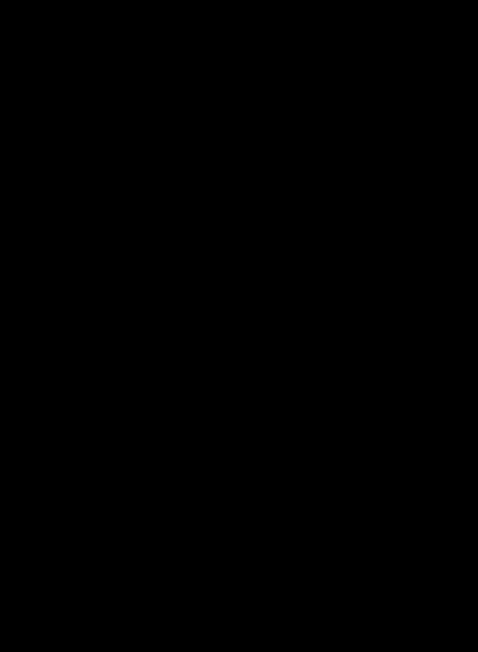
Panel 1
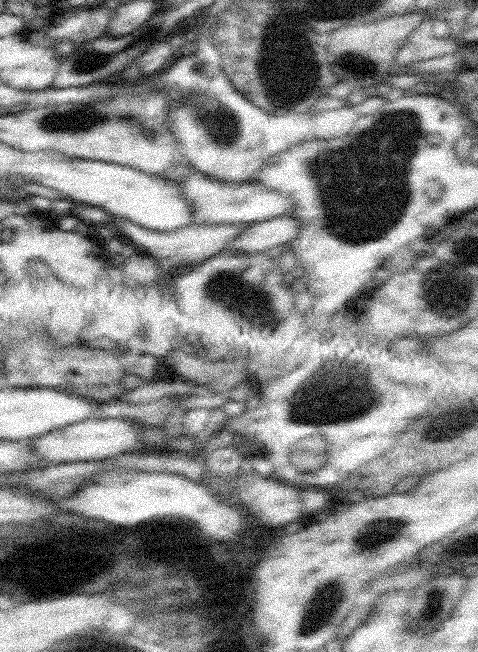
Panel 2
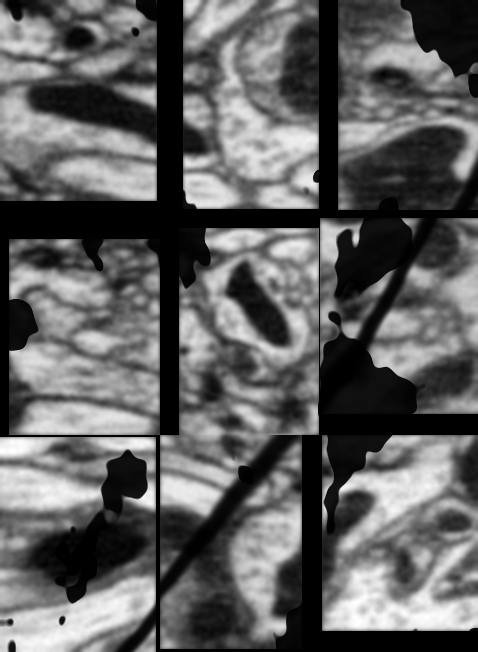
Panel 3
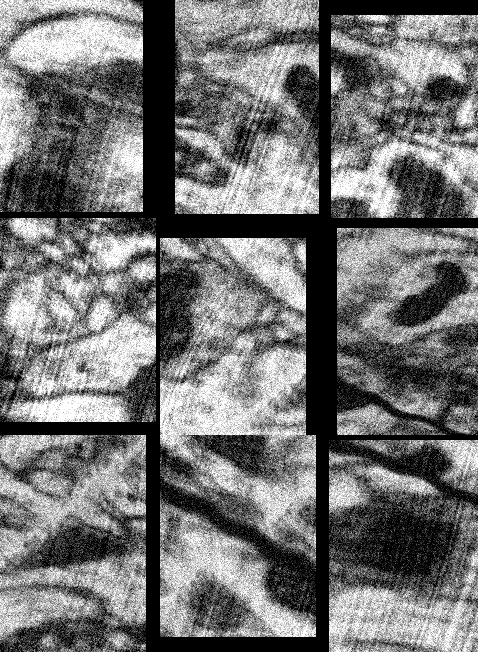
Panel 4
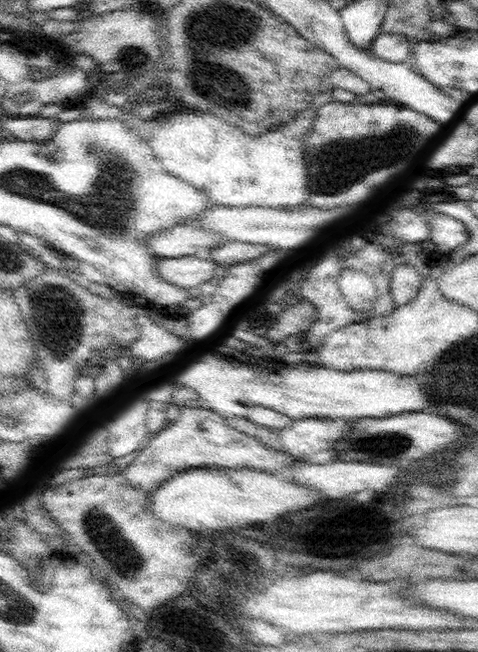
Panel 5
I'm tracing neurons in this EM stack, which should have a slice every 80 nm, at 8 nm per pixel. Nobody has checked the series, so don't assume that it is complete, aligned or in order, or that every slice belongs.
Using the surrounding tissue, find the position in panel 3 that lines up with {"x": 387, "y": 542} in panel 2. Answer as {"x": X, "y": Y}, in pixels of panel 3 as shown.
{"x": 365, "y": 515}

